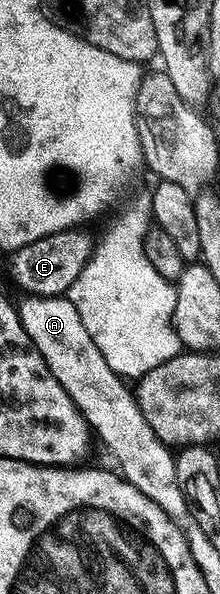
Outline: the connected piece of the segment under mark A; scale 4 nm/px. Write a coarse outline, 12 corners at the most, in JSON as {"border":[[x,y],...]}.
{"border":[[66,295],[18,312],[120,476],[175,528],[198,525],[135,392]]}

